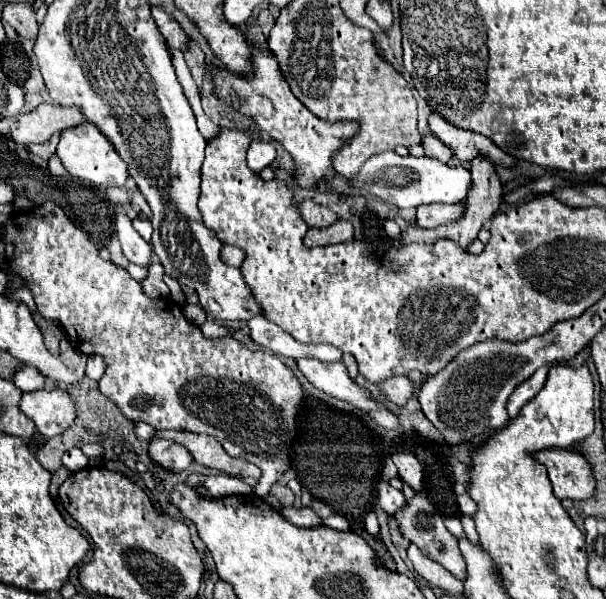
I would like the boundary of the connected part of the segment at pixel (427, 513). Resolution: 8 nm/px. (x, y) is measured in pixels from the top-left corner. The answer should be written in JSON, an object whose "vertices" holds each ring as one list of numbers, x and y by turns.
{"vertices":[[414,496,412,502,406,504,406,508,396,514,396,522,400,526,400,532,404,538,408,538,412,544,416,544,424,556,432,558,434,562,438,562,440,566,444,566,454,578,458,580,466,580,466,562,458,550,458,540,446,530,446,526,442,524,442,518,440,514,434,510,432,502,426,500,426,498,420,498,420,496]]}

